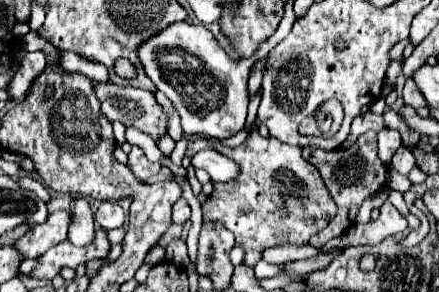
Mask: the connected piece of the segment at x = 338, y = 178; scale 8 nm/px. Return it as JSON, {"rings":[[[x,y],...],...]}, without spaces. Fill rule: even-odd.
{"rings":[[[369,130],[355,144],[351,144],[349,148],[343,148],[343,146],[337,148],[337,150],[321,150],[317,146],[303,148],[303,156],[319,170],[325,186],[329,186],[333,190],[329,194],[333,196],[333,200],[339,208],[337,216],[329,222],[329,226],[309,240],[311,246],[323,246],[331,238],[341,236],[355,222],[355,216],[357,216],[357,210],[359,210],[361,202],[367,200],[369,196],[373,196],[375,192],[379,192],[385,186],[389,170],[387,170],[387,164],[381,162],[375,146],[377,146],[377,132]]]}

